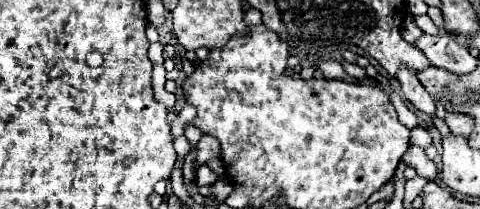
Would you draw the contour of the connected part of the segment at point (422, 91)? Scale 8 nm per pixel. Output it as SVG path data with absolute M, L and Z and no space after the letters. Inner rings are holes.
M400 68L396 78L402 84L404 98L410 100L420 112L424 112L428 116L434 116L434 112L436 112L434 100L432 100L432 96L428 96L426 88L420 86L420 80L418 80L416 72L412 72L412 68Z

